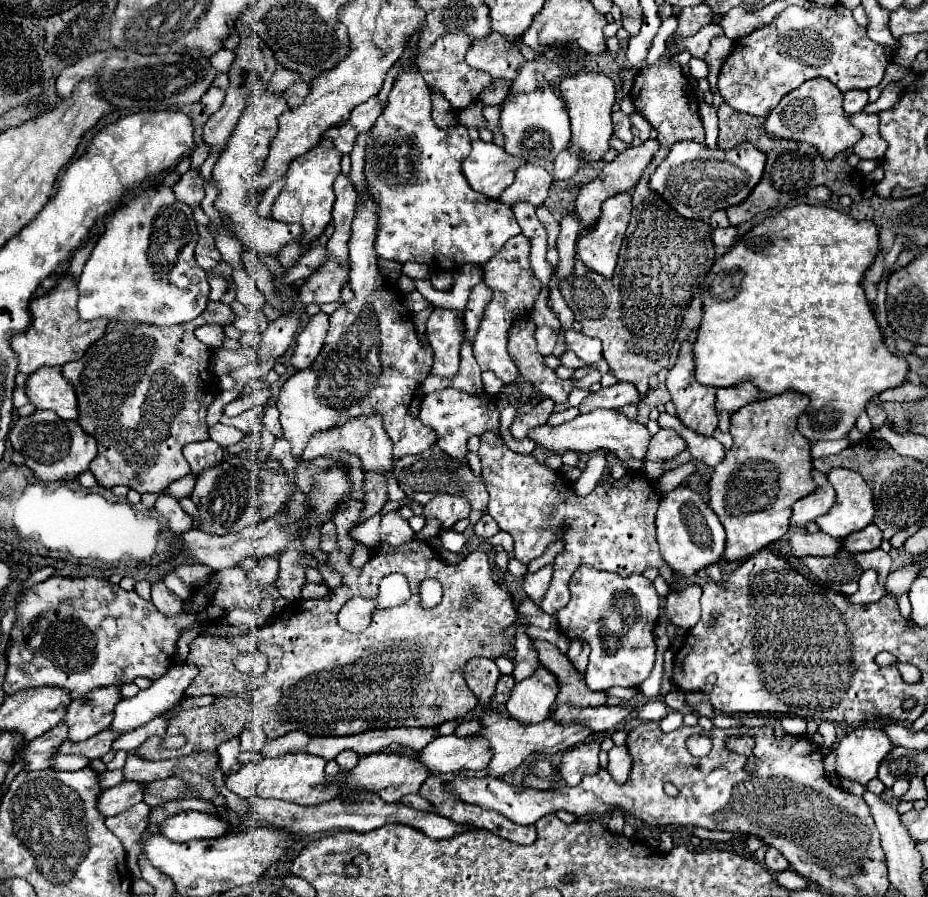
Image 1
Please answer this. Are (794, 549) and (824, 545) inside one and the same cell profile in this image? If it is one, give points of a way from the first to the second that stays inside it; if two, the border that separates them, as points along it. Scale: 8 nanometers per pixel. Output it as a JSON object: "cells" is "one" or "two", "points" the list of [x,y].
{"cells":"one","points":[[809,548]]}

